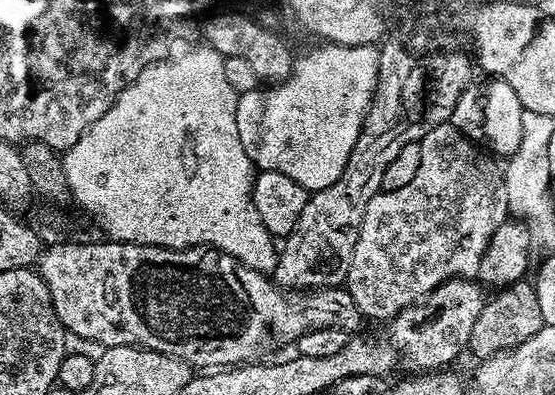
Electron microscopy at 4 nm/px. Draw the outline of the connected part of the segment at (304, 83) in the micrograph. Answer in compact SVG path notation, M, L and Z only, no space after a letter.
M317 44L314 50L296 59L295 73L285 81L240 95L237 99L239 140L243 140L243 152L247 152L254 167L258 171L283 172L283 176L291 176L295 184L310 192L331 188L331 184L343 176L351 148L355 148L355 140L359 140L367 112L373 106L380 55L376 45Z

